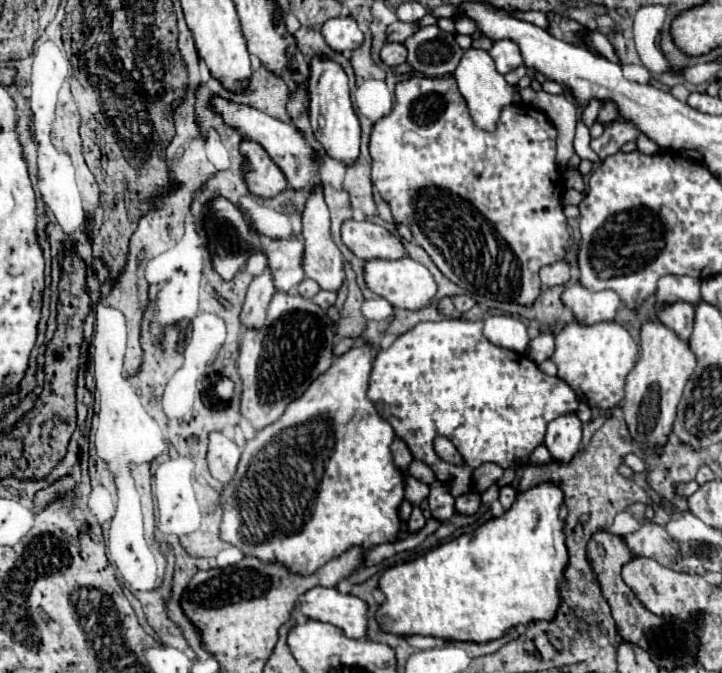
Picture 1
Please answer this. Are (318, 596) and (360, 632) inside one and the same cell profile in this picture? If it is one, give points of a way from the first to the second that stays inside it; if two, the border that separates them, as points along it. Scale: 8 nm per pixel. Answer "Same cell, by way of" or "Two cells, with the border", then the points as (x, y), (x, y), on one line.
Same cell, by way of (351, 599)

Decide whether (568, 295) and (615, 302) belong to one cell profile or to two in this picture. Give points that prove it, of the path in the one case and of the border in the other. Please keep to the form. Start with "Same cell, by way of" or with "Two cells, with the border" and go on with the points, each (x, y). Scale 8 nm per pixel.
Same cell, by way of (609, 305)

